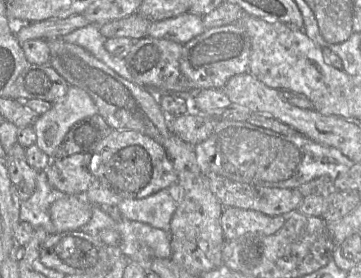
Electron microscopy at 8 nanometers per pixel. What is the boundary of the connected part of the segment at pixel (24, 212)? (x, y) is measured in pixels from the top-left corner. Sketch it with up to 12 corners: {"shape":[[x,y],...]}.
{"shape":[[40,171],[34,193],[21,202],[20,221],[57,233],[49,209],[69,195]]}

